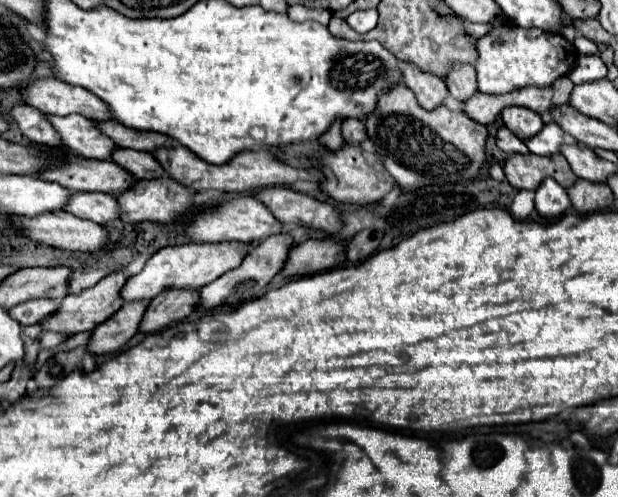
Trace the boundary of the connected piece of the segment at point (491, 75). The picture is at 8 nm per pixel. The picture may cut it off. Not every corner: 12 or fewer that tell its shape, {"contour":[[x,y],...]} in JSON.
{"contour":[[542,28],[476,42],[478,90],[552,86],[578,50]]}

